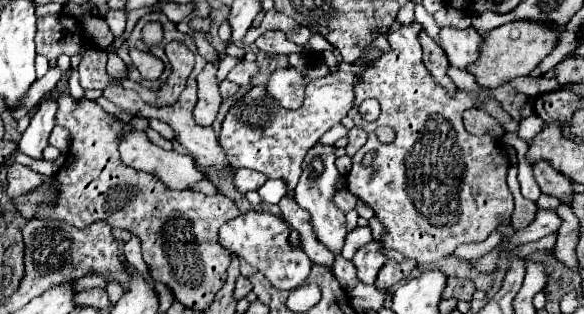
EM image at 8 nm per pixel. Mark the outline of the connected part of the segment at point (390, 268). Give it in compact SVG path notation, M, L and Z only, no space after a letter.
M405 258L401 264L397 264L397 262L393 262L393 260L385 262L385 266L379 270L379 276L377 276L377 280L375 280L375 288L377 288L379 292L387 292L387 290L393 288L397 282L407 280L407 278L411 276L411 272L415 270L415 266L417 266L417 264L413 264L413 260L407 260L407 258Z

